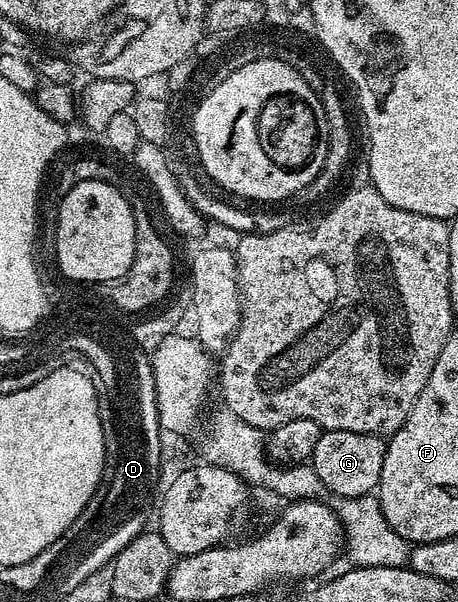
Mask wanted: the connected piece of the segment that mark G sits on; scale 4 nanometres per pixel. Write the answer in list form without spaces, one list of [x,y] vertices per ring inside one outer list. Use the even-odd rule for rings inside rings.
[[[324,431],[317,441],[309,460],[315,468],[320,484],[335,497],[362,499],[370,496],[379,486],[381,465],[385,465],[386,442],[378,435],[352,431]]]

